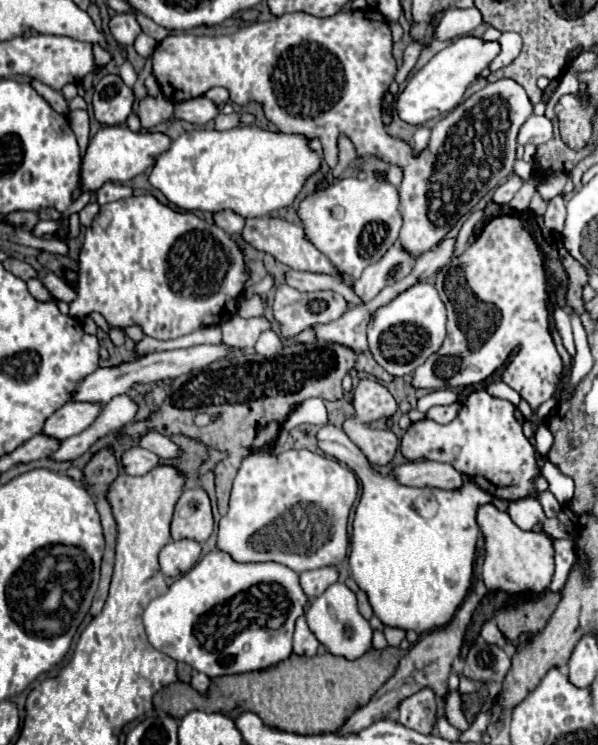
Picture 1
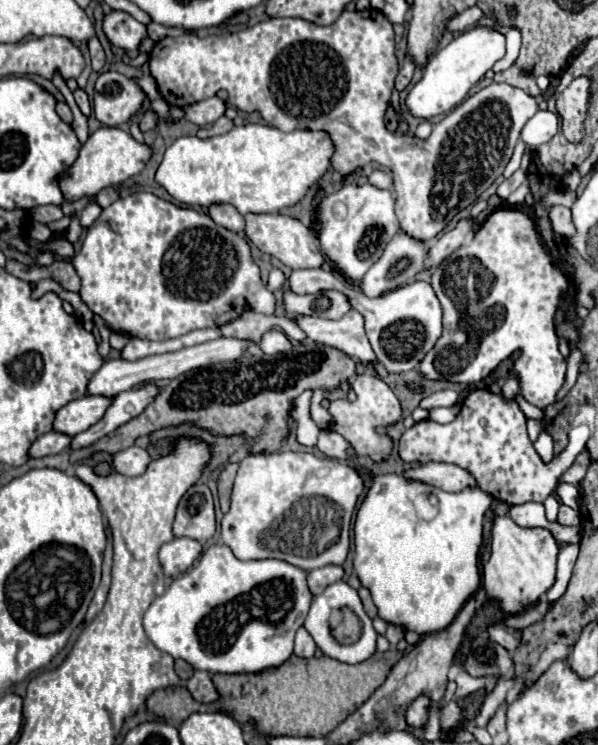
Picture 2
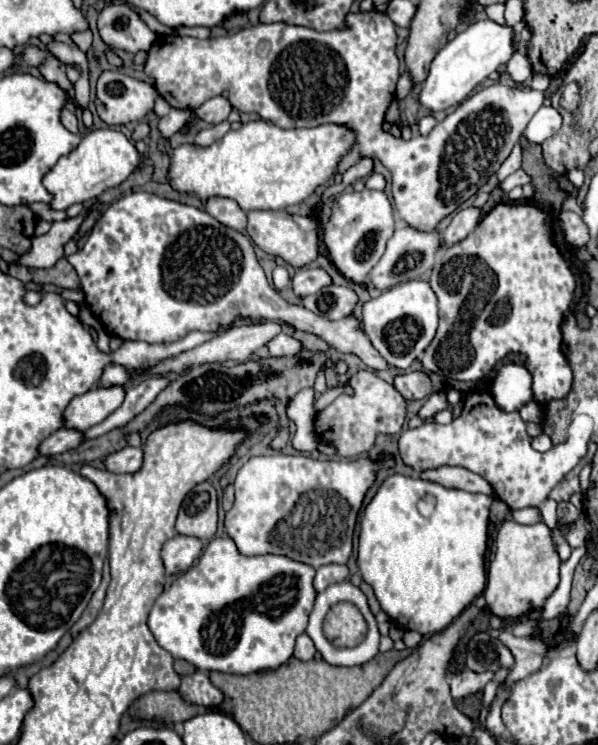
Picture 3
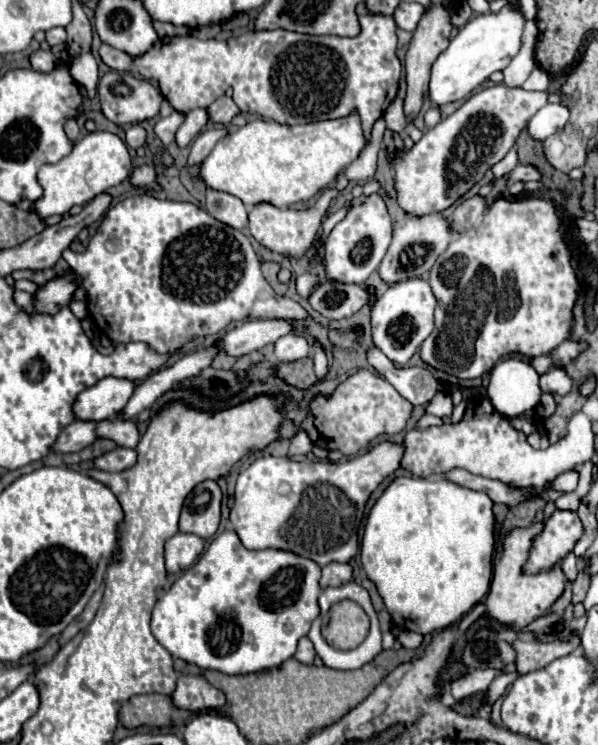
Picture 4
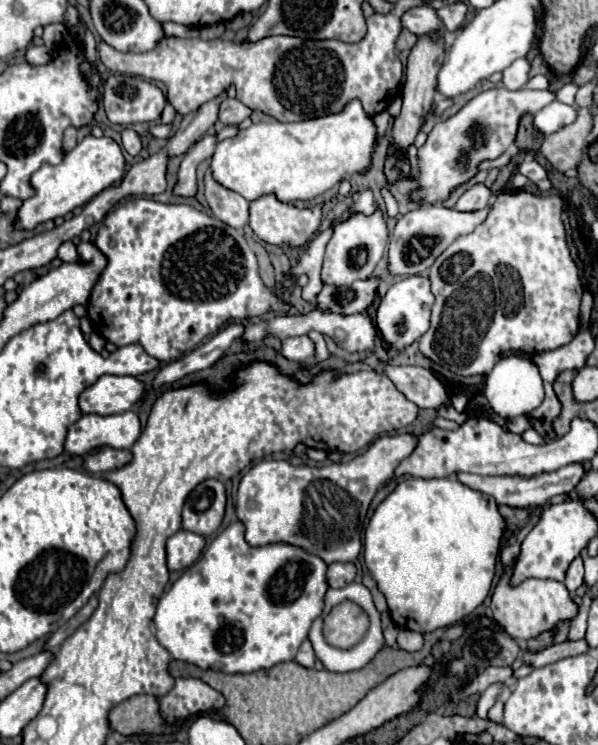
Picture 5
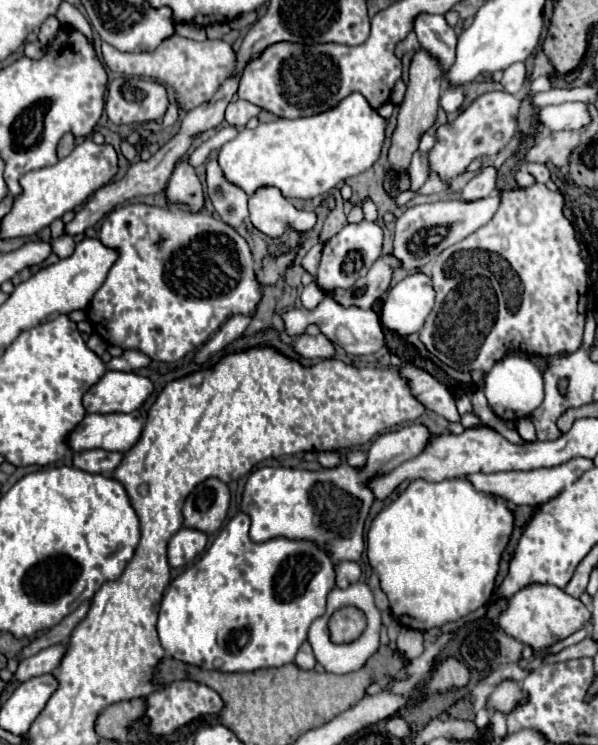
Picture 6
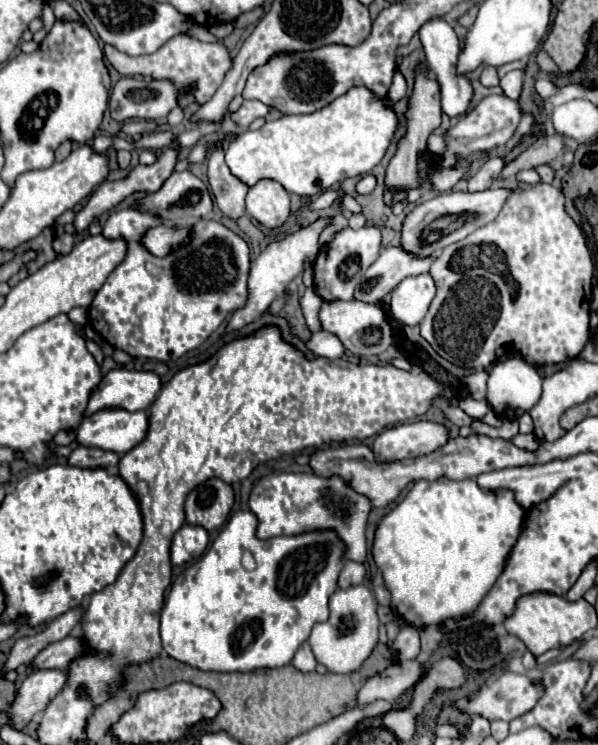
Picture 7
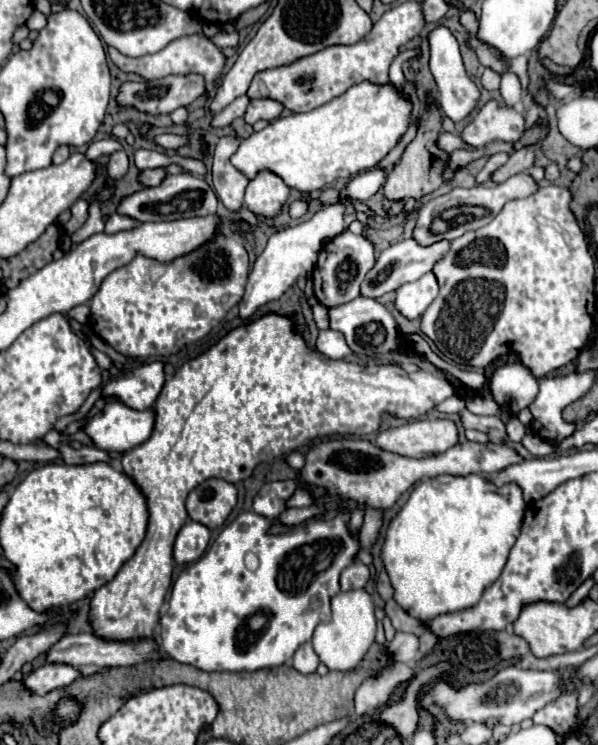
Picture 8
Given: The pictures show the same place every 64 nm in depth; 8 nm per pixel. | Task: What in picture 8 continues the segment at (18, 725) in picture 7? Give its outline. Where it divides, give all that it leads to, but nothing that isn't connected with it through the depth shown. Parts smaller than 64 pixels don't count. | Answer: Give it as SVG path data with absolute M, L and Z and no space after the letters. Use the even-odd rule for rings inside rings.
M44 664L38 670L32 670L24 680L24 688L32 694L46 696L52 690L70 686L80 676L78 670L66 664Z

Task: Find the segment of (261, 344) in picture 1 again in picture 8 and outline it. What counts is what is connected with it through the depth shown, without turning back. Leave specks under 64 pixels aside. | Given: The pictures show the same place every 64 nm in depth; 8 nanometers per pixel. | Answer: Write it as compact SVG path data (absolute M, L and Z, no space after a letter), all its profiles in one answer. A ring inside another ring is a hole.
M320 330L316 338L316 350L328 358L346 358L352 354L344 336L336 330Z

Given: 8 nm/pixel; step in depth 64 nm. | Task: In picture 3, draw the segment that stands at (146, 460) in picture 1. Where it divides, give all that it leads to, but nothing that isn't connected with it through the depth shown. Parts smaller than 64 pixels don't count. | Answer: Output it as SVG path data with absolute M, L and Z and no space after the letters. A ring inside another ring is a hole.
M126 446L106 458L106 468L110 472L118 472L118 474L132 474L132 472L140 470L142 460L144 460L142 448Z

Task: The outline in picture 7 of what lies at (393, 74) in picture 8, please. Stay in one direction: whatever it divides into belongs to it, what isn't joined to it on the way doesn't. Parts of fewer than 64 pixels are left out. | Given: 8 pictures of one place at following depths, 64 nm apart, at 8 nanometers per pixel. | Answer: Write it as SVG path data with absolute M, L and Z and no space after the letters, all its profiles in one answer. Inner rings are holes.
M396 69L391 87L388 92L388 99L395 104L406 95L407 90L408 88L405 78L402 76L399 69Z

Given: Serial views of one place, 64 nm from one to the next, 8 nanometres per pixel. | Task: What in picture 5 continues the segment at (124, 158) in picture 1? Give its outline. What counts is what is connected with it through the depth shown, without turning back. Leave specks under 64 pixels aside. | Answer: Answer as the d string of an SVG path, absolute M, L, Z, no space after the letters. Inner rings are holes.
M90 134L82 142L78 142L76 148L68 152L58 166L42 164L40 170L30 178L30 184L34 186L36 196L24 200L22 208L18 210L16 226L22 230L32 230L40 222L54 220L56 216L64 216L72 212L74 208L84 206L104 188L110 188L116 182L120 182L124 174L126 174L126 160L124 160L124 150L120 148L120 144L108 136L96 138Z

